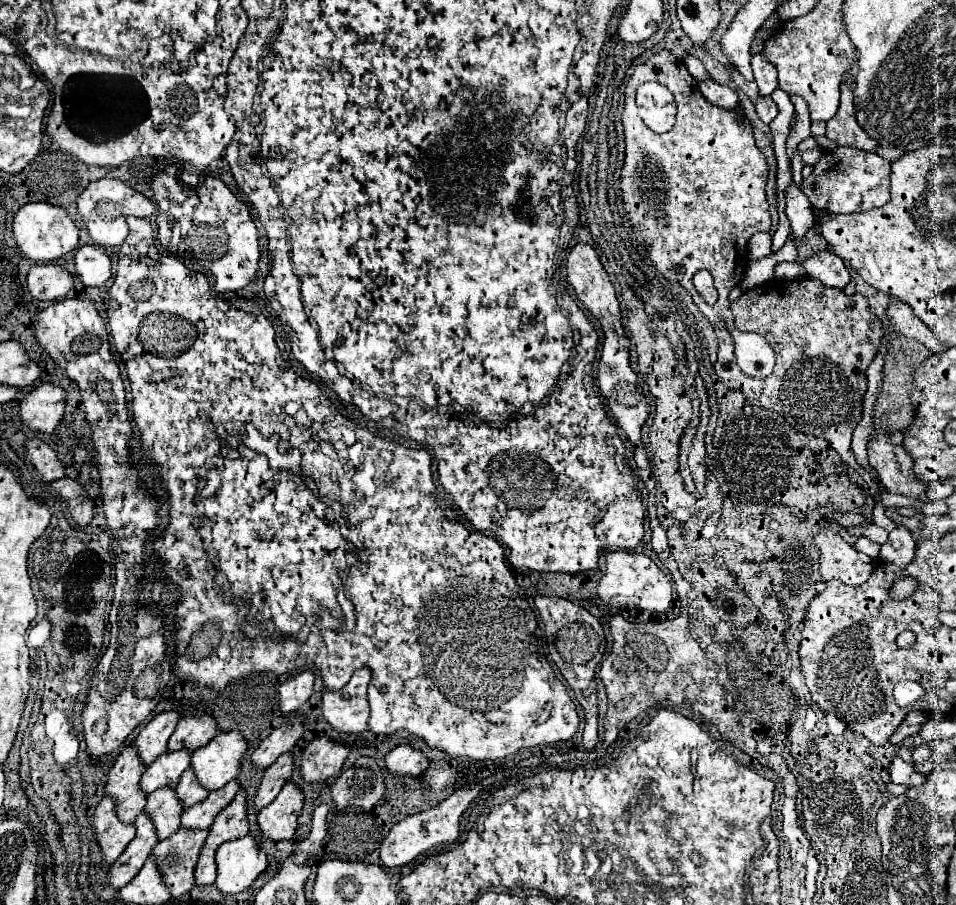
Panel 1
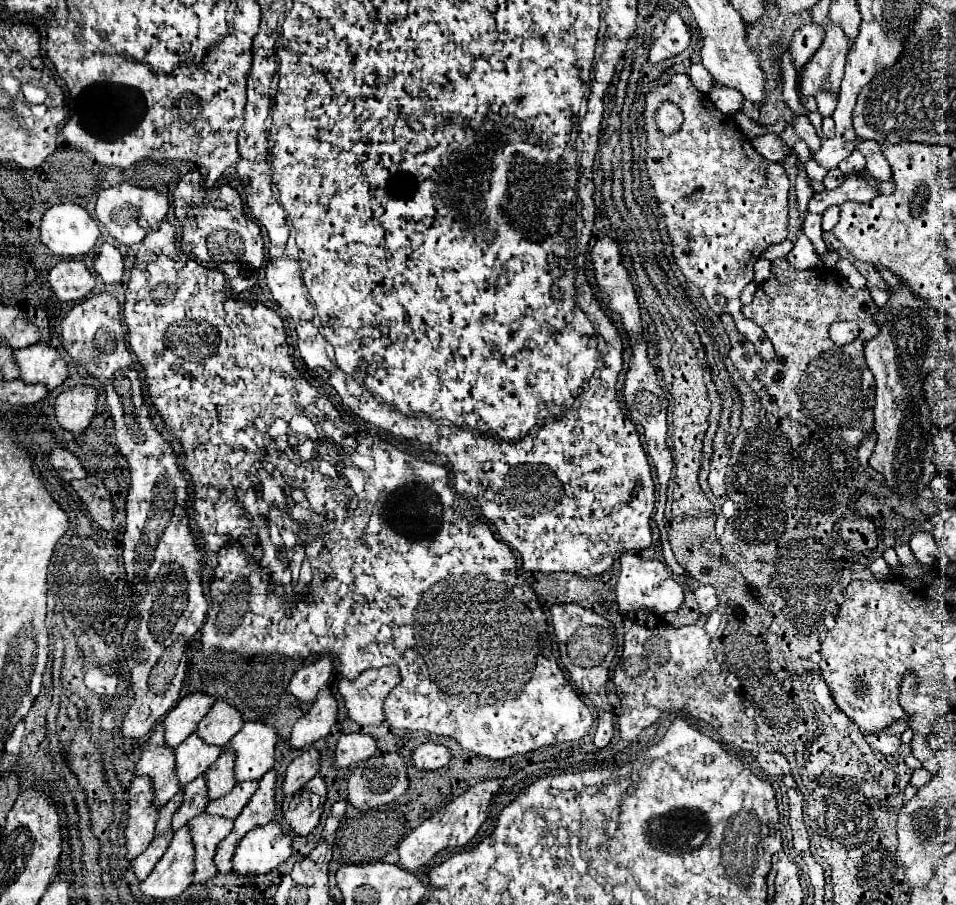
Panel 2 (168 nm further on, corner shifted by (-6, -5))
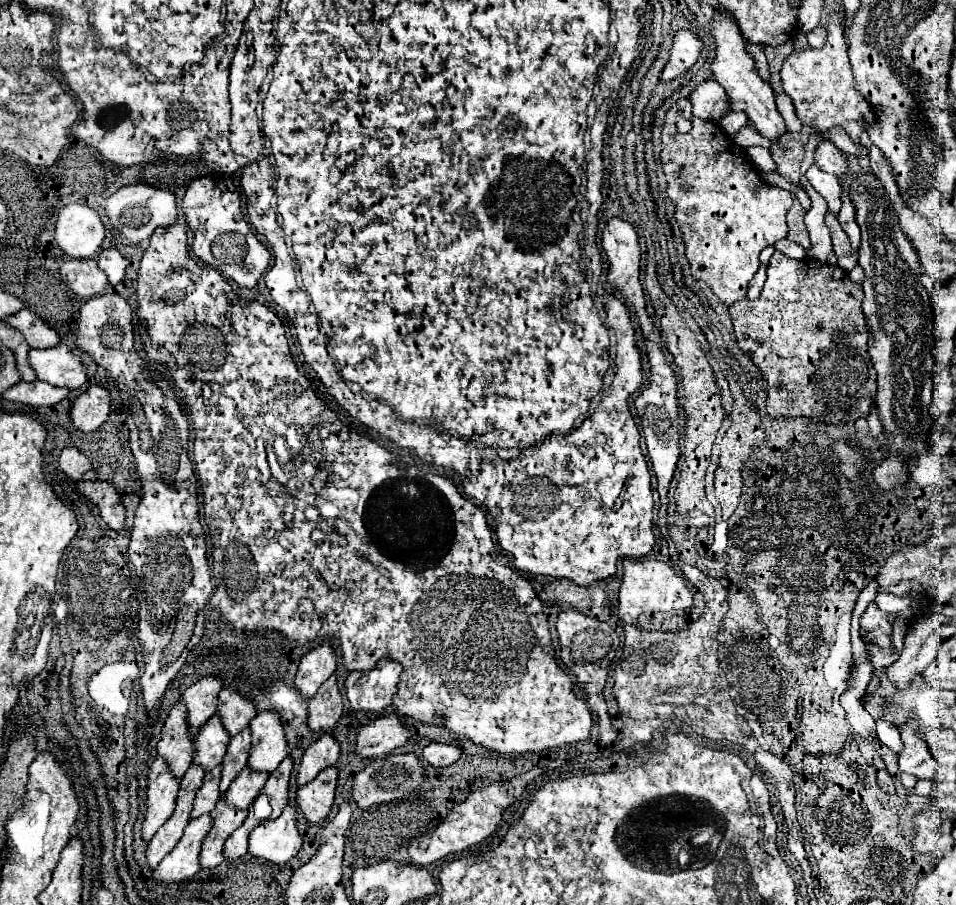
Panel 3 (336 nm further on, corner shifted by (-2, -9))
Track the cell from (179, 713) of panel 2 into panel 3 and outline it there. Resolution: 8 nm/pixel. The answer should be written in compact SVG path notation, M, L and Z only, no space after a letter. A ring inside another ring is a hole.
M201 678L193 686L189 686L181 700L189 710L189 726L191 728L201 728L217 710L217 696L223 688L221 678Z

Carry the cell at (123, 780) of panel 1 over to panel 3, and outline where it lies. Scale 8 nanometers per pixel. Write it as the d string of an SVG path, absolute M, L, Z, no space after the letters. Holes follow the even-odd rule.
M177 702L171 708L161 734L165 738L161 738L161 742L157 744L157 754L167 758L171 772L177 778L181 778L187 772L187 768L191 766L191 758L195 754L193 742L197 736L197 732L193 732L189 728L187 708L181 702Z

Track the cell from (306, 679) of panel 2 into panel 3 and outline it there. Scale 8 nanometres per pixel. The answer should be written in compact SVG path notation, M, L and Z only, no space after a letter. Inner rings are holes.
M321 642L307 654L303 654L299 672L295 676L295 686L305 698L313 698L319 686L335 672L337 656L331 642Z

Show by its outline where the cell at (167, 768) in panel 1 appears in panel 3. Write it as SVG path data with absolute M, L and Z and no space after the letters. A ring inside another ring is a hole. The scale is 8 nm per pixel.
M215 714L205 726L201 726L195 738L193 762L199 762L199 766L203 766L205 770L219 766L227 752L229 740L231 740L229 732L223 728L219 714Z

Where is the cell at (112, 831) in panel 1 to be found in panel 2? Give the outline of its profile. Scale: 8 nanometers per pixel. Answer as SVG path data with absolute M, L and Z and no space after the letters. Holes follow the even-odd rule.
M135 778L129 788L127 800L127 828L125 828L125 844L127 858L137 858L153 840L155 832L155 816L157 810L151 810L151 782L147 778Z

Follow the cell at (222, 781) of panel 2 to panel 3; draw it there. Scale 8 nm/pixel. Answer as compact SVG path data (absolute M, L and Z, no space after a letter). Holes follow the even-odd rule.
M245 728L239 734L235 734L229 742L227 754L223 758L223 776L221 776L221 794L227 792L229 784L237 778L237 774L247 766L247 758L249 758L249 750L251 750L251 730Z

